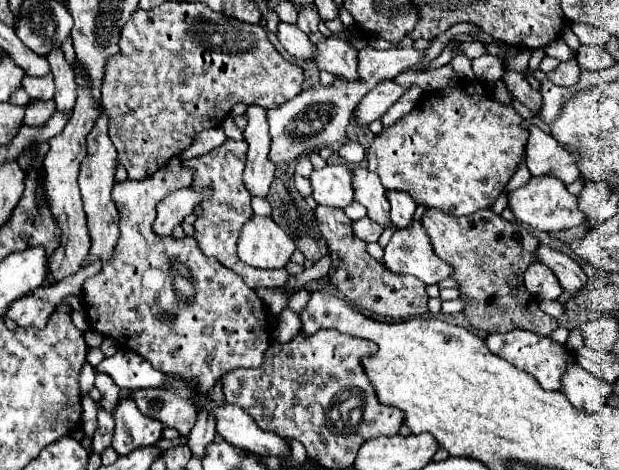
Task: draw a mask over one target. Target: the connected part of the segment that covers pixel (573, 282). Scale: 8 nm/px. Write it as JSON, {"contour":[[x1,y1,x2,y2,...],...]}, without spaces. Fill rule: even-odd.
{"contour":[[545,245,537,247,535,261,537,263,541,261,543,265,547,265,557,275,561,287,567,289,571,295,575,295,587,281,585,273,579,269,579,265,569,255,561,253,561,251,555,251,551,247,545,247]]}

